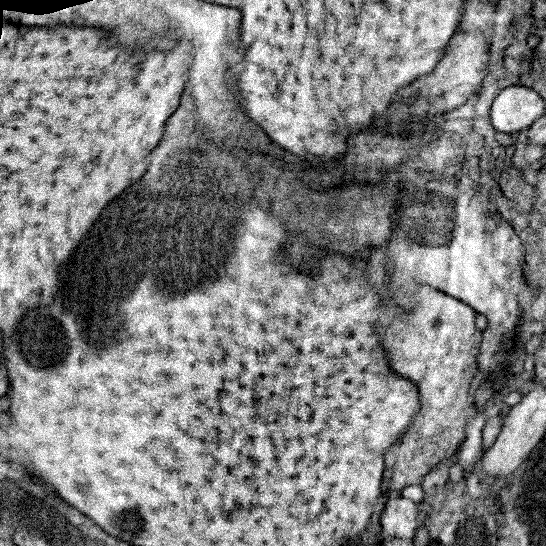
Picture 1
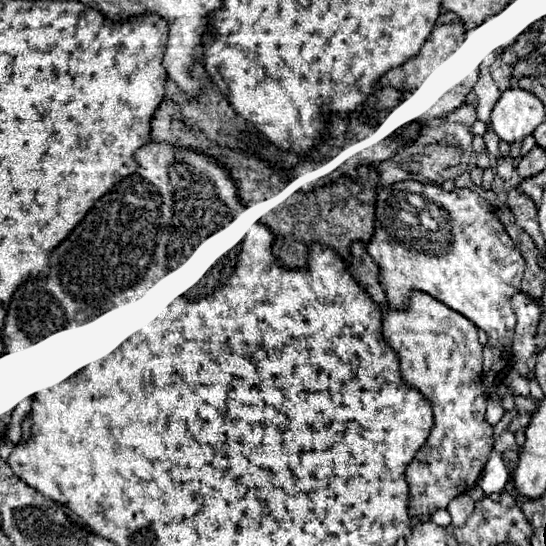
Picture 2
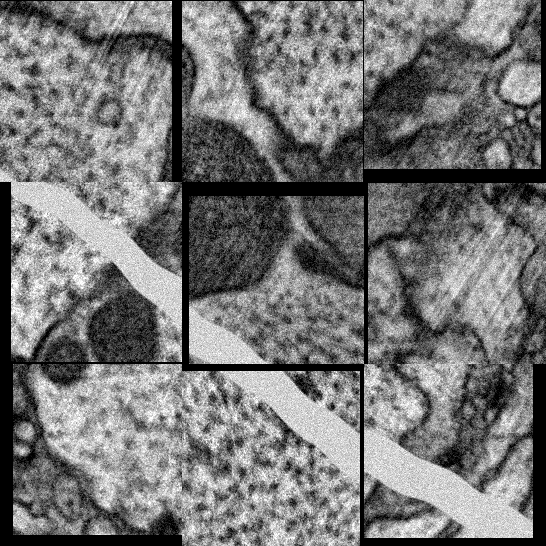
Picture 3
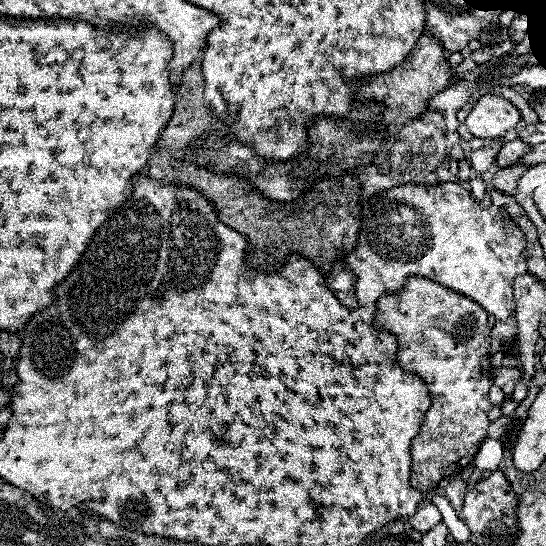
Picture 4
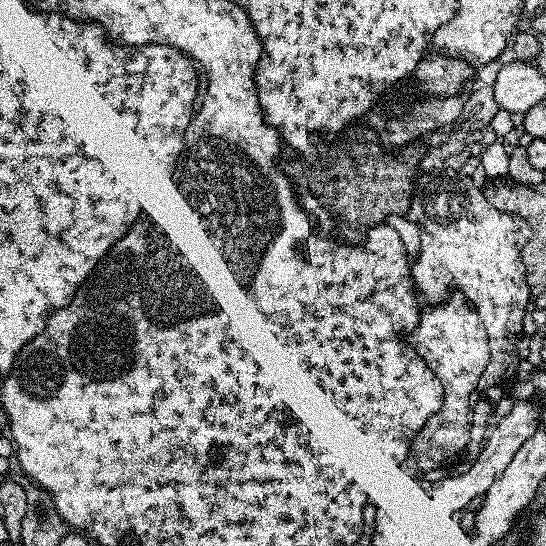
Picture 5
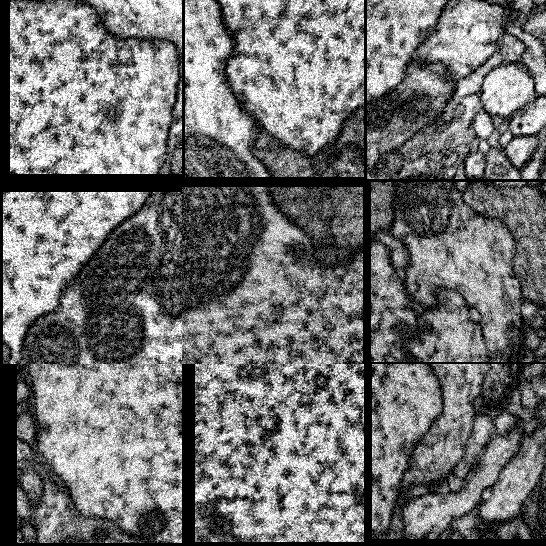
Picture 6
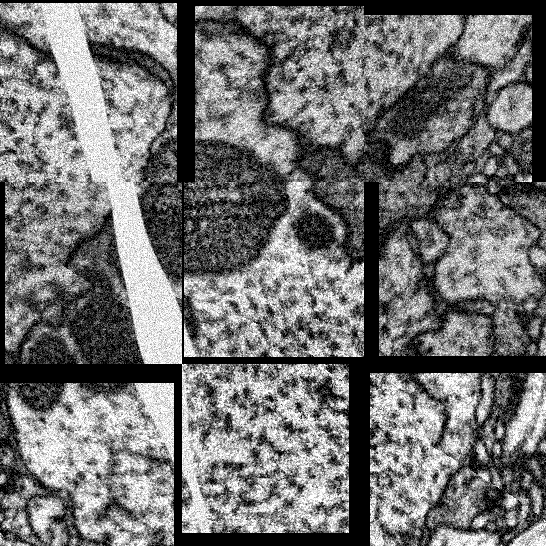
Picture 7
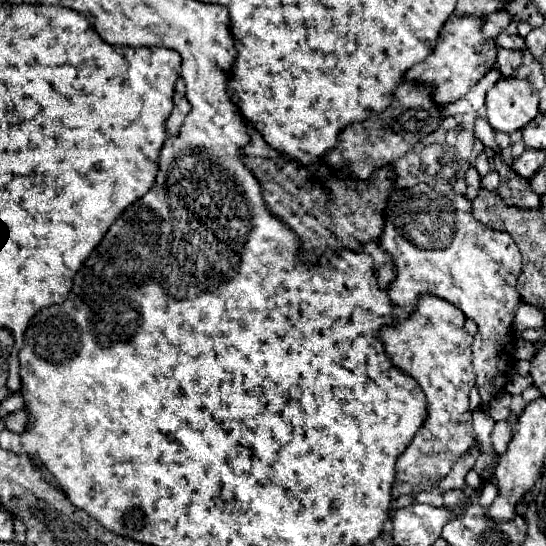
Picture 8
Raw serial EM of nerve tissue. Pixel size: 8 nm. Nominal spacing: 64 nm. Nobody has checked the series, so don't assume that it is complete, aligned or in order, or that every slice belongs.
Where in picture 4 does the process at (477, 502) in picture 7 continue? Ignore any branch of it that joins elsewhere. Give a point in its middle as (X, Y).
(445, 338)

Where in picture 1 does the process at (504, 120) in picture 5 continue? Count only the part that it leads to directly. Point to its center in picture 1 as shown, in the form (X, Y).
(484, 127)

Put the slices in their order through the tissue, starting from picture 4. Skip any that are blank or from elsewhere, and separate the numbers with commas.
4, 2, 1, 8, 6, 5, 3, 7

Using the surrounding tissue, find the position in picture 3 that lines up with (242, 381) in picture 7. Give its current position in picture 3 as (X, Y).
(212, 410)

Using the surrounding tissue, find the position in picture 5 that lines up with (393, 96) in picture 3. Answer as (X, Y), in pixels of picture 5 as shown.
(399, 102)

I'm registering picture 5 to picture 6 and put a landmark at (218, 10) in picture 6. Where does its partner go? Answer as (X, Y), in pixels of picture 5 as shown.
(247, 15)

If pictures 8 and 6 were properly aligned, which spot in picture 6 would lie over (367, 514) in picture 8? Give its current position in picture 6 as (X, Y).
(382, 502)

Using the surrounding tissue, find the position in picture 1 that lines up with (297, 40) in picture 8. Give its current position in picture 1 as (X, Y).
(302, 48)

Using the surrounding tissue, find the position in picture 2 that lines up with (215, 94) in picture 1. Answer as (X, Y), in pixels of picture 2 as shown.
(200, 85)

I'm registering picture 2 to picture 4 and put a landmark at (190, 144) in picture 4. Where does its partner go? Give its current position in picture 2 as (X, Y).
(193, 122)

